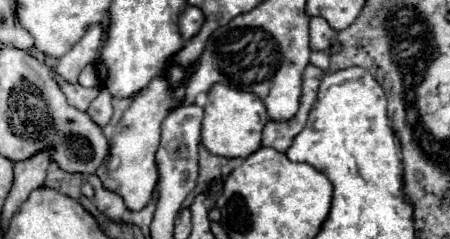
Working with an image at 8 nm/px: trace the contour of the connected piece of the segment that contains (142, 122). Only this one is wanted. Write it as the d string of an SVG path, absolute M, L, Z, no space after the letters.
M154 78L146 90L136 94L134 98L118 100L114 98L114 116L104 128L104 134L110 144L110 156L96 172L102 180L104 188L120 194L124 198L124 204L128 210L138 212L144 208L158 182L158 168L154 154L160 144L160 124L168 116L168 110L178 104L178 100L184 96L184 86L172 90L166 78Z

